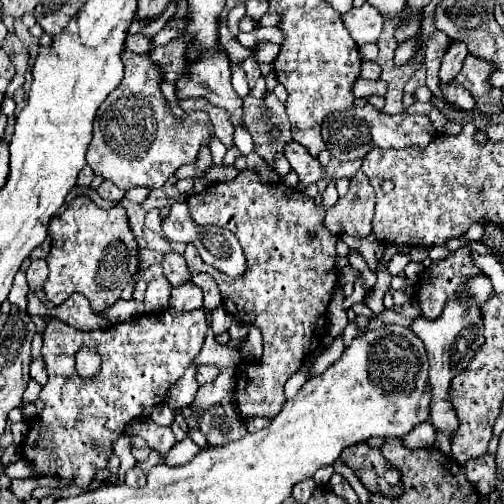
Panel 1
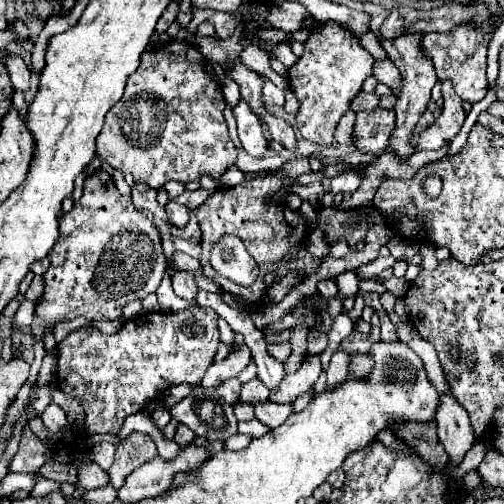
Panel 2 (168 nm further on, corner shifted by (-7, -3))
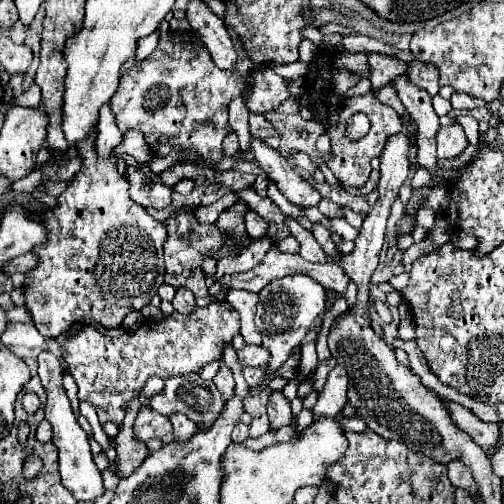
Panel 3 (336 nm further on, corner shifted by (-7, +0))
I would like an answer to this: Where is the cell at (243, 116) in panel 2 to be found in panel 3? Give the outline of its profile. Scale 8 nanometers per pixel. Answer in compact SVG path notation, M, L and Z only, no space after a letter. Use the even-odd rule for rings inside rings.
M251 137L251 147L249 151L255 155L257 163L263 167L269 179L273 179L279 187L279 191L293 203L301 207L315 207L321 199L319 191L309 185L307 181L299 177L299 173L289 165L285 157L281 157L279 151L269 147L263 139Z

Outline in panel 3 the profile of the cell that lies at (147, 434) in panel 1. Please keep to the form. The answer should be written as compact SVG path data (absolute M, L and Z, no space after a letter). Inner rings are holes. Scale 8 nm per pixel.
M177 413L177 415L171 415L169 417L171 423L173 423L173 433L175 433L175 441L189 441L193 437L193 433L197 431L197 425L183 417L183 413Z

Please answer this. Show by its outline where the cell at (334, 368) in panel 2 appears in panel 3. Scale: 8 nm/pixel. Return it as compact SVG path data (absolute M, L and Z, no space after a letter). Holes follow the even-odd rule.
M337 365L327 375L327 383L319 393L317 405L313 407L317 415L339 415L343 405L347 403L347 373Z

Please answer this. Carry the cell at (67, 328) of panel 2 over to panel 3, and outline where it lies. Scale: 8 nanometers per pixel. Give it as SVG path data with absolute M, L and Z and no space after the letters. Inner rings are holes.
M42 351L38 357L37 374L41 377L41 381L45 383L47 389L47 405L45 405L45 419L51 423L53 427L53 443L59 449L59 473L61 473L61 481L63 485L73 493L73 497L77 501L93 501L97 495L103 493L103 481L101 481L101 473L95 467L91 449L89 449L89 439L87 433L81 429L81 425L75 419L75 413L71 409L69 397L61 387L61 363L49 351Z

